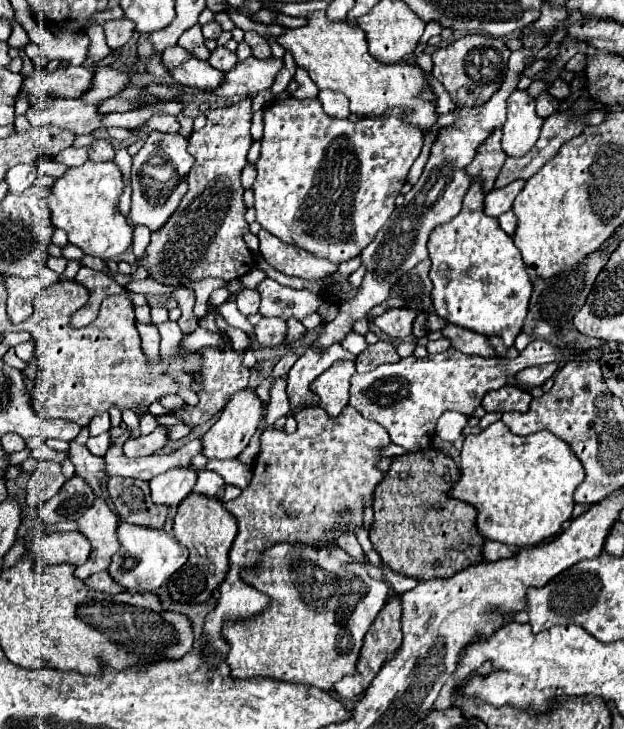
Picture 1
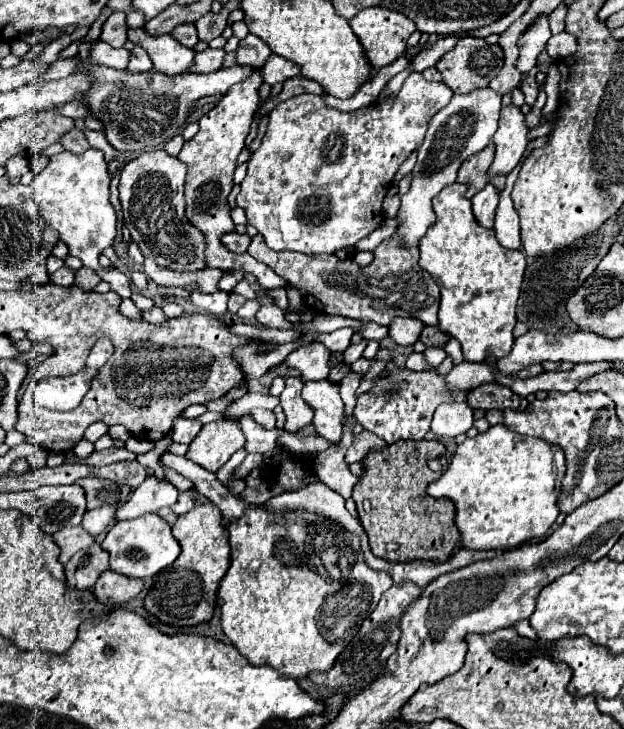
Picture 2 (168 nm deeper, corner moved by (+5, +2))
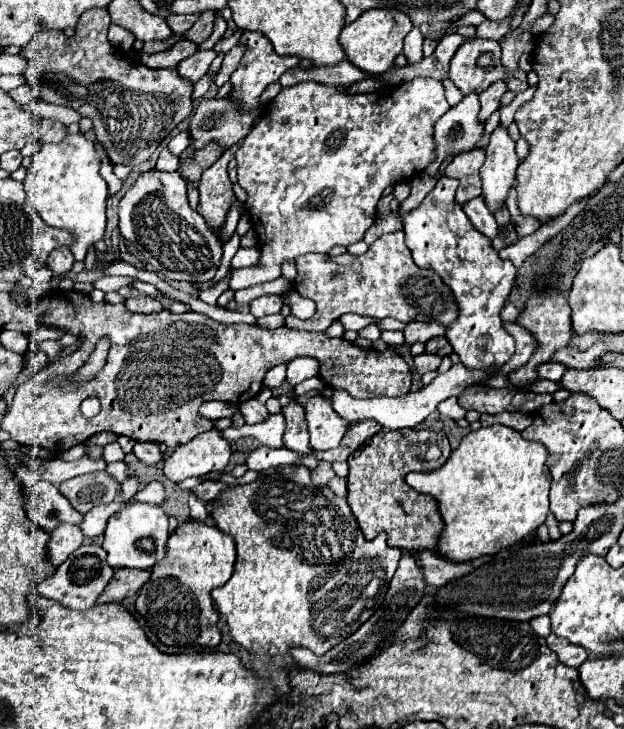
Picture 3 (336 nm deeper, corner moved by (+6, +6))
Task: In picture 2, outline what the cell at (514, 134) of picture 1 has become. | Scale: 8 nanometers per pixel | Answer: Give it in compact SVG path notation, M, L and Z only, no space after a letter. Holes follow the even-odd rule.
M517 106L501 108L499 128L493 134L495 160L487 172L489 178L499 176L499 174L507 176L517 166L529 142L527 132L529 128L525 126L525 116Z

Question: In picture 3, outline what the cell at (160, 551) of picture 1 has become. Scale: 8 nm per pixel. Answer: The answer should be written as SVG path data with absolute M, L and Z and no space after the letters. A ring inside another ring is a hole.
M136 502L108 522L104 530L102 548L108 552L108 564L112 568L140 568L150 570L166 556L166 542L168 542L168 516L160 506Z

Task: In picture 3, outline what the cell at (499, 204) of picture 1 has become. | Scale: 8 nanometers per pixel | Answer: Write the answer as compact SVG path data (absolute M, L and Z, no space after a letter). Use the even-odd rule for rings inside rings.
M476 196L474 200L464 204L464 212L468 214L470 222L474 224L476 230L480 230L484 236L494 238L498 234L498 224L492 216L492 212L486 206L486 200L482 196Z

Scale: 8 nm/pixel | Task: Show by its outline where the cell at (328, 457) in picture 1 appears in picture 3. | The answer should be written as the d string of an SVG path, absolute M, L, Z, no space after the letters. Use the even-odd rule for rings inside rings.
M250 398L246 402L240 404L240 412L244 416L246 424L258 424L259 422L264 422L270 414L266 410L266 406L262 402L258 402L256 398Z

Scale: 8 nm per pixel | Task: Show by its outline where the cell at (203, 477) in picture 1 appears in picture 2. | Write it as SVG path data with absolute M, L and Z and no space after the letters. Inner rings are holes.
M187 490L187 492L181 492L179 498L177 498L177 504L173 506L173 512L179 516L183 512L189 512L193 508L193 494L195 490Z

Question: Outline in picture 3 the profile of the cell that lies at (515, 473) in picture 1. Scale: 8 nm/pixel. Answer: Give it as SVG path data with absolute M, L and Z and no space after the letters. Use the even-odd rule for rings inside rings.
M494 424L490 428L480 428L478 432L466 434L442 468L434 472L410 472L406 482L414 490L430 494L438 500L438 508L444 518L444 532L438 540L438 552L454 562L466 562L482 554L494 554L534 534L550 512L550 478L546 474L546 460L548 448L544 444L528 442L518 430Z

